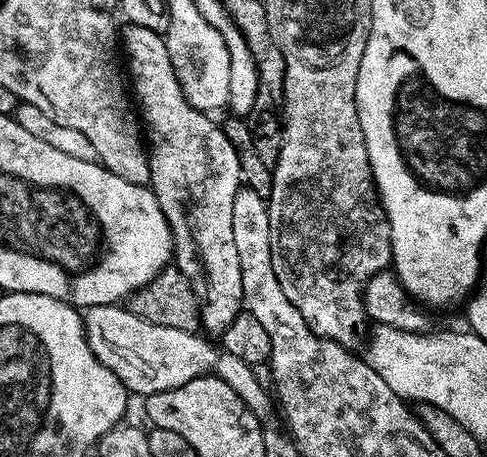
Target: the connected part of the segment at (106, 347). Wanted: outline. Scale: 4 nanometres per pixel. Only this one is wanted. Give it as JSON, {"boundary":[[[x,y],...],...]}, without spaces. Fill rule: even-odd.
{"boundary":[[[123,305],[89,306],[83,311],[84,331],[90,344],[90,352],[98,356],[118,380],[133,395],[147,396],[178,388],[182,384],[190,384],[190,380],[215,375],[226,380],[234,392],[261,420],[272,414],[274,398],[270,390],[258,384],[252,366],[246,360],[238,360],[238,356],[230,356],[218,349],[212,342],[200,338],[199,333],[182,332],[182,328],[162,328],[162,324],[150,324],[150,320],[142,320],[134,311]]]}

